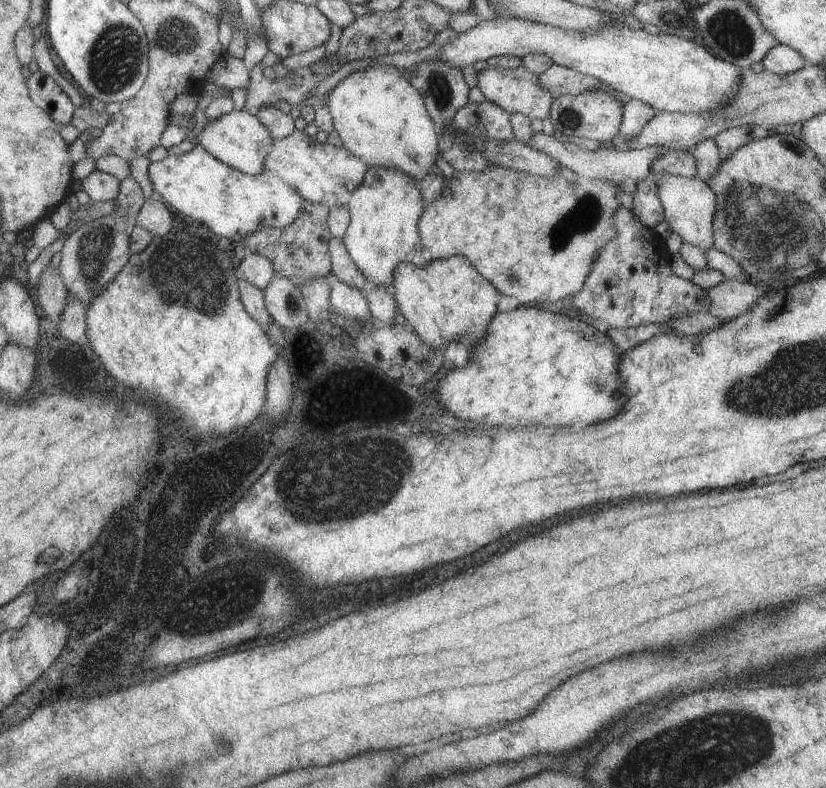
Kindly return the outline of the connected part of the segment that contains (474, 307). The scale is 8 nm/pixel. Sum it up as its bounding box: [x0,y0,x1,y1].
[391,256,500,352]

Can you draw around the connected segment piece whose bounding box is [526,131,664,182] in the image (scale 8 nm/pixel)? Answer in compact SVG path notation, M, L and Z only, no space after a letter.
M543 131L532 134L528 138L526 145L534 148L536 152L544 152L550 158L554 158L558 164L566 166L566 168L572 170L577 176L592 180L610 180L611 182L620 178L632 178L635 181L646 178L646 175L651 170L652 162L664 154L653 146L627 151L614 150L611 146L600 146L599 149L591 151L580 148L574 143L559 142L553 135L547 135Z

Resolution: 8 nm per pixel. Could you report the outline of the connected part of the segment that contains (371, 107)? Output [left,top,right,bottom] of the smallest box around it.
[315,65,439,181]

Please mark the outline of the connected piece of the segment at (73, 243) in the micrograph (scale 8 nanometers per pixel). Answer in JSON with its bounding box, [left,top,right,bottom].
[59,176,146,306]

